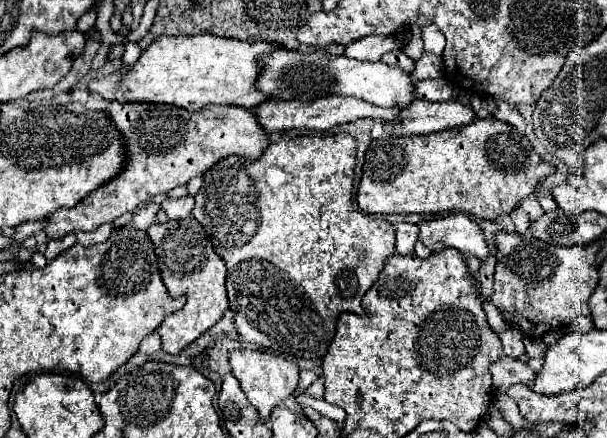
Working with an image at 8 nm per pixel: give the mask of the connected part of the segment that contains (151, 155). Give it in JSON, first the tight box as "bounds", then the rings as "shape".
{"bounds":[43,103,271,239],"shape":[[[109,103],[107,115],[125,135],[127,167],[119,177],[87,195],[79,205],[55,211],[43,227],[49,239],[63,239],[75,231],[95,231],[103,223],[113,223],[119,215],[135,211],[137,205],[149,203],[155,195],[203,175],[219,159],[229,155],[259,159],[271,143],[267,131],[257,123],[255,113],[235,105],[211,105],[191,113],[173,105]]]}

